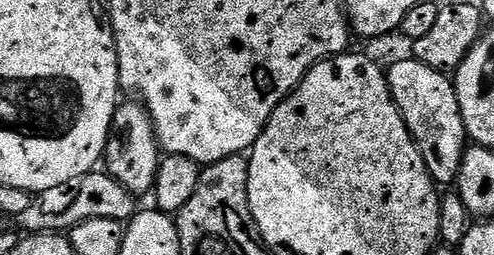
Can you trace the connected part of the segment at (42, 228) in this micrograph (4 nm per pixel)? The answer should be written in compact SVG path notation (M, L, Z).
M91 172L84 176L76 176L76 180L68 180L68 184L60 184L51 190L45 190L42 194L34 194L30 207L16 219L17 225L22 225L26 229L27 235L31 234L56 234L59 232L69 232L74 226L84 224L84 220L116 220L123 224L130 221L136 213L135 195L130 190L119 184L109 172Z

